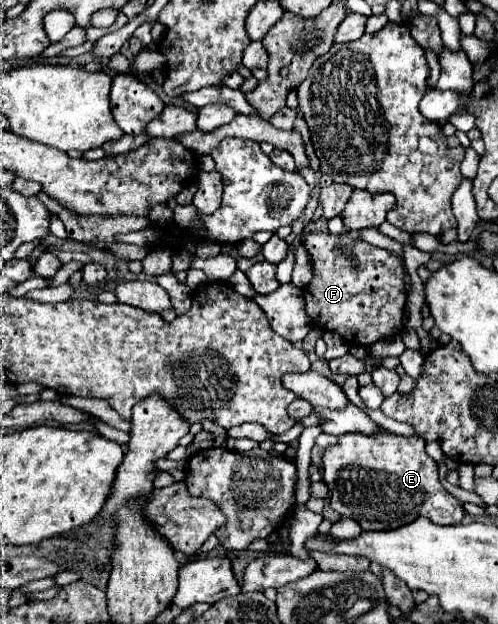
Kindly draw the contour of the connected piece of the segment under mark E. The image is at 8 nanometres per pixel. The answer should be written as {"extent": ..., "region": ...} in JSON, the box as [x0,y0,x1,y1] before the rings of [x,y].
{"extent":[323,431,465,531],"region":[[[383,431],[373,437],[365,437],[359,433],[341,435],[335,447],[325,449],[323,453],[323,481],[329,485],[329,501],[331,509],[335,509],[341,517],[355,519],[365,531],[385,531],[407,525],[417,517],[427,517],[437,525],[455,525],[465,517],[463,505],[457,497],[449,495],[439,481],[439,465],[425,453],[425,439],[419,435],[403,437],[389,431]]]}

